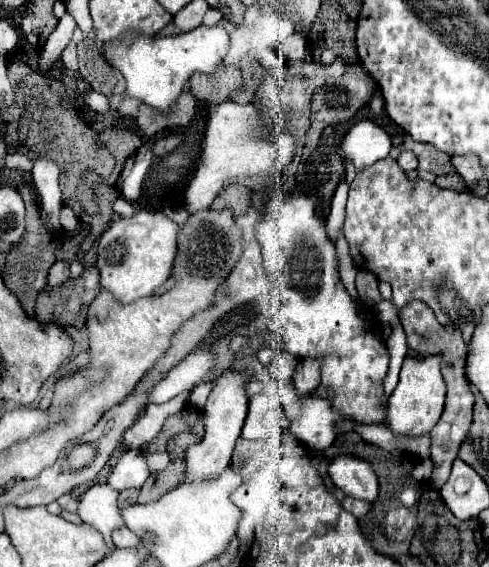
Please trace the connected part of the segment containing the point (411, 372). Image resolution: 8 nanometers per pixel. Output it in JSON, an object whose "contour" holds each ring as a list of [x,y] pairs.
{"contour":[[[408,354],[404,358],[400,382],[392,392],[392,396],[388,398],[388,428],[394,432],[394,436],[412,436],[412,438],[424,436],[440,420],[446,396],[446,386],[440,374],[440,362],[442,362],[440,356],[424,358],[420,354]]]}

